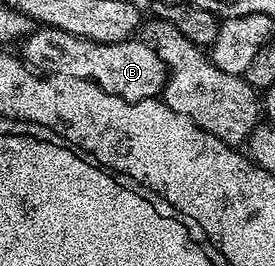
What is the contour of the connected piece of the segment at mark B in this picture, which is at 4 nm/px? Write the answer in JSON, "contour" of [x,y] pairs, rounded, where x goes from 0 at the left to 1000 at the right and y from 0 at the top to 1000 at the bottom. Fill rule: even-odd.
{"contour":[[[149,98],[84,150],[80,218],[135,274],[236,282],[298,305],[327,305],[342,320],[356,320],[356,335],[371,335],[415,365],[444,365],[476,387],[531,380],[571,368],[593,346],[596,312],[611,297],[611,259],[600,252],[589,214],[575,214],[575,199],[553,180],[549,158],[505,162],[502,150],[505,143],[484,139],[425,162],[360,162],[338,147],[302,147],[280,132],[215,117],[193,102]]]}

